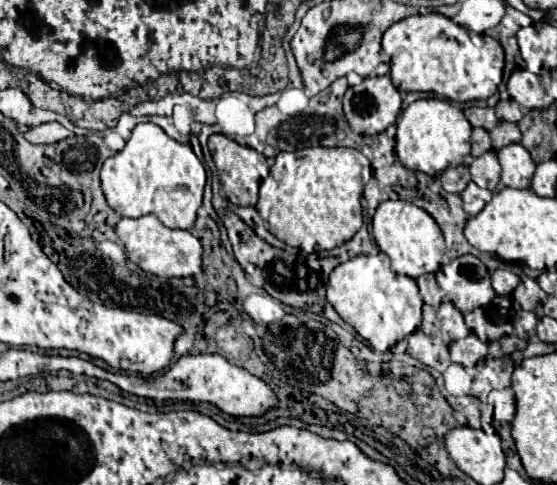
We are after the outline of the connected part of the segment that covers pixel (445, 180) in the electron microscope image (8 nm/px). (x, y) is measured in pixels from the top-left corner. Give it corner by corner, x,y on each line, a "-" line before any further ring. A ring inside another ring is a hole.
458,165
454,169
446,169
442,175
440,175
440,181
442,181
442,187
450,193
462,193
464,187
470,183
470,173
468,173
468,167
466,165

